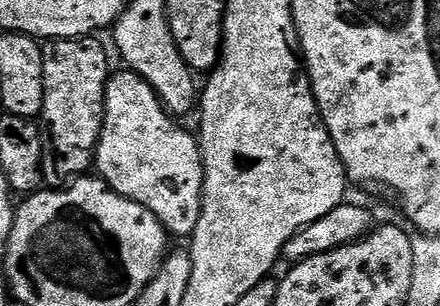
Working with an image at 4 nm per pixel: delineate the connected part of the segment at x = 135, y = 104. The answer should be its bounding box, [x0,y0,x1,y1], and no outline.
[94,70,204,238]

